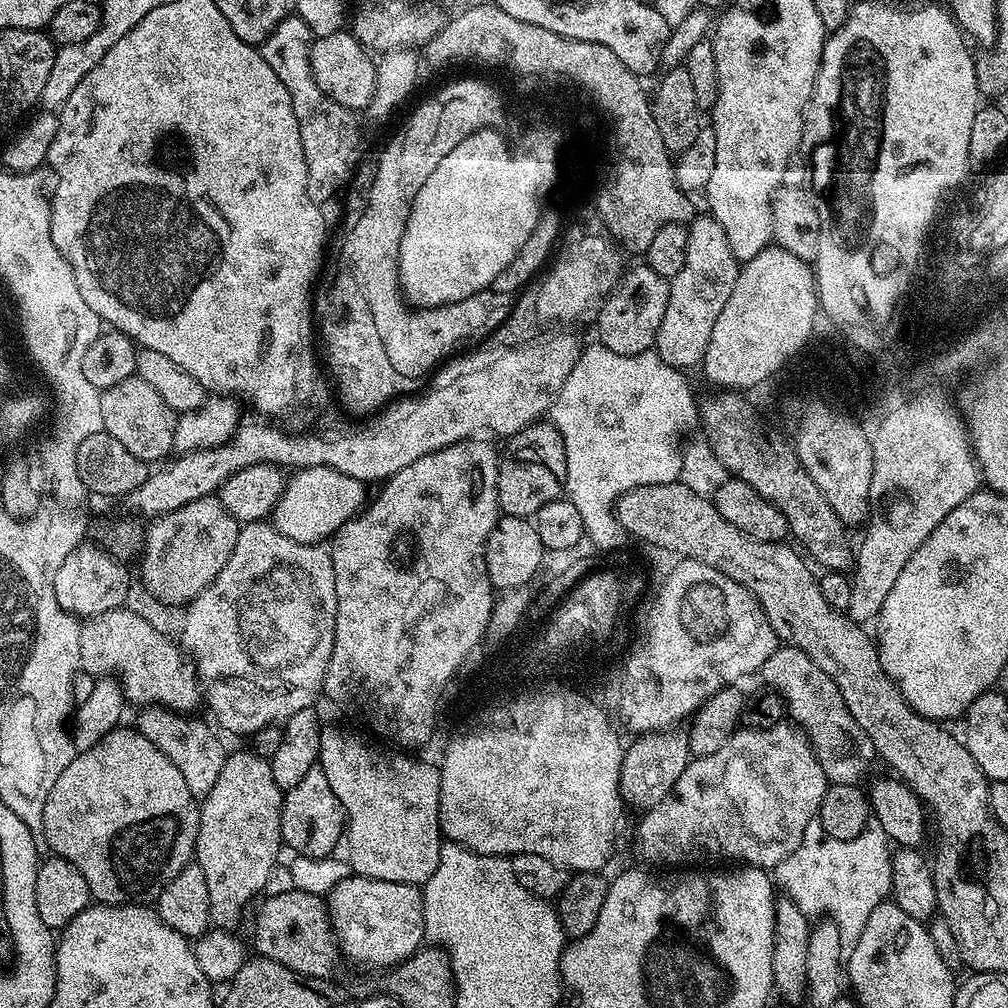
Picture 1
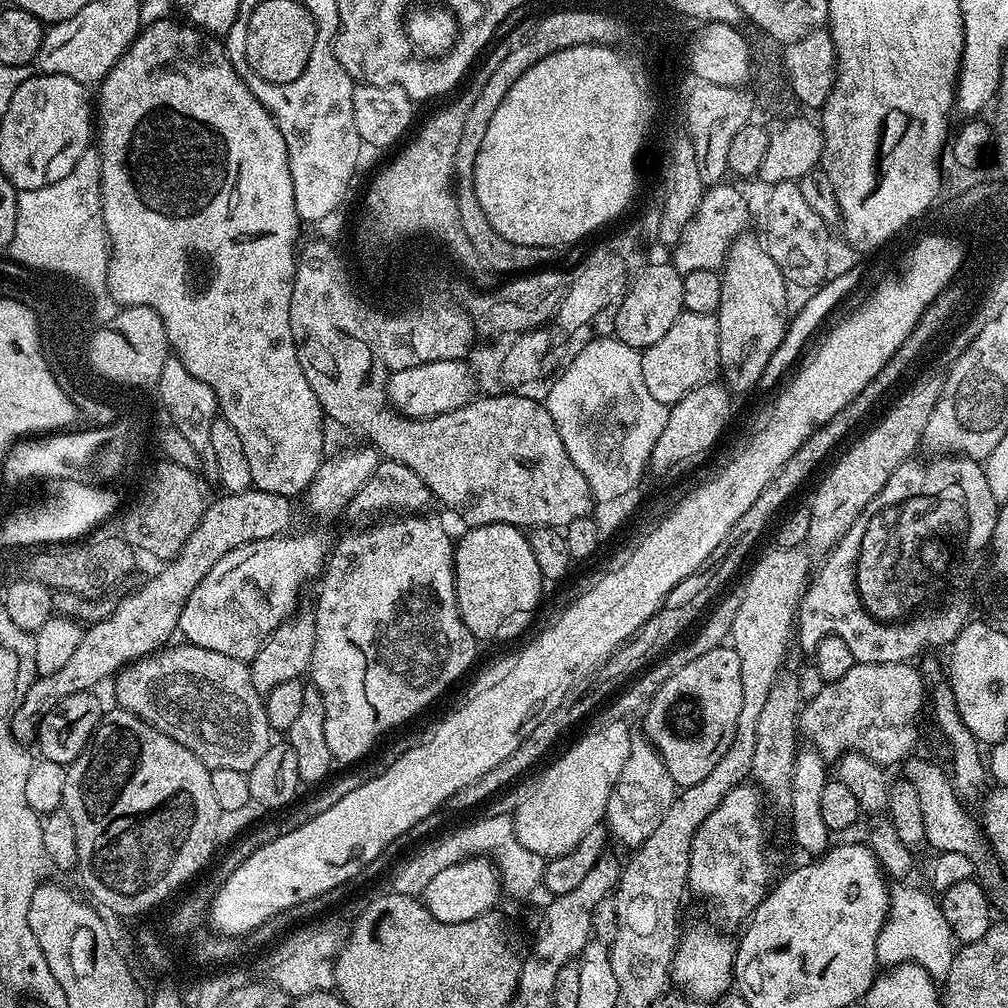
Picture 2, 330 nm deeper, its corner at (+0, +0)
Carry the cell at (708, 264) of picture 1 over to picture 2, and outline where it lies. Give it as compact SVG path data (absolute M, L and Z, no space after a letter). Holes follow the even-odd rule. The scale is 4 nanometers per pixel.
M687 310L681 312L674 326L666 330L666 338L640 352L642 382L646 382L646 390L650 390L650 395L658 398L658 402L671 406L686 398L686 394L694 389L709 383L715 377L712 375L720 372L719 337L715 315L707 316Z

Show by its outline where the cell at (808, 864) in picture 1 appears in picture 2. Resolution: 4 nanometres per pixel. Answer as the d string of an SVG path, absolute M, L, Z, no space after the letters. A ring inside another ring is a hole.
M906 886L891 889L888 918L876 943L876 959L881 965L886 964L884 966L917 964L927 969L934 981L943 982L948 977L954 955L950 926L935 899L932 901L920 888L902 887Z

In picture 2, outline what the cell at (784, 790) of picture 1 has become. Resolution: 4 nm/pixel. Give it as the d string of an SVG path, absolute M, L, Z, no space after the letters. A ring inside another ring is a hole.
M911 663L855 664L844 677L825 683L818 698L803 705L798 728L826 762L853 751L881 766L899 765L915 753L912 751L920 736L916 723L923 704L925 707L926 685L919 667Z

